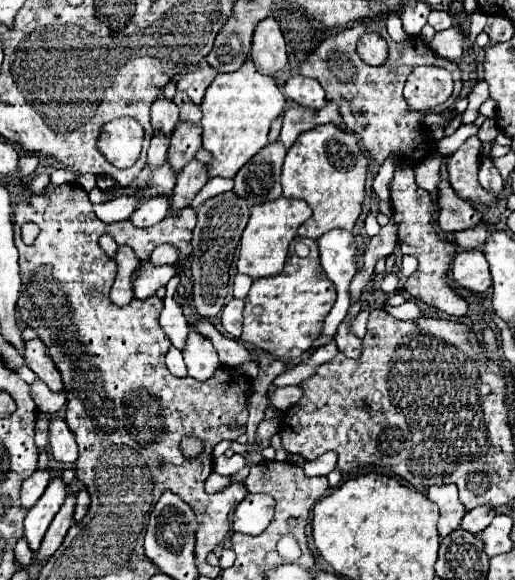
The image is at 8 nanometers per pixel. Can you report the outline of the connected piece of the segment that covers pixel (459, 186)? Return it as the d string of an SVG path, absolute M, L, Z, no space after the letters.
M469 137L449 159L447 159L447 173L449 183L455 193L465 201L479 201L491 205L497 201L495 193L487 193L477 181L479 169L479 149L481 141L477 137Z

